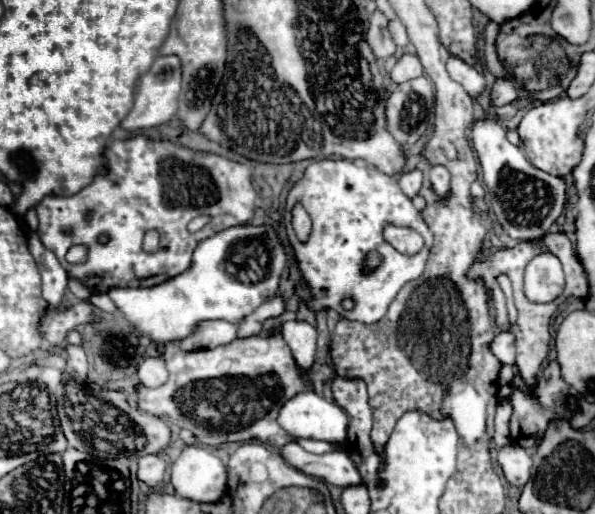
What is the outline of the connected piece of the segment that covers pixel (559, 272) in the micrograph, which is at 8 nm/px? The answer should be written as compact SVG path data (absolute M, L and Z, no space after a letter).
M545 253L535 257L525 269L525 295L535 303L549 303L563 293L565 275L559 259Z

